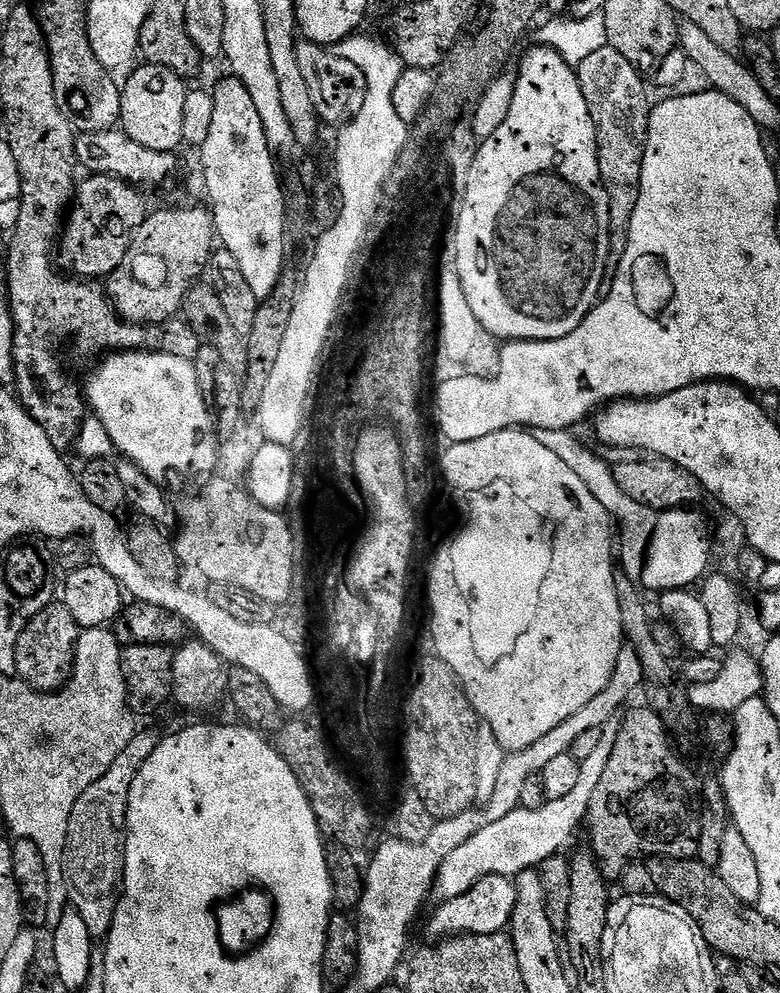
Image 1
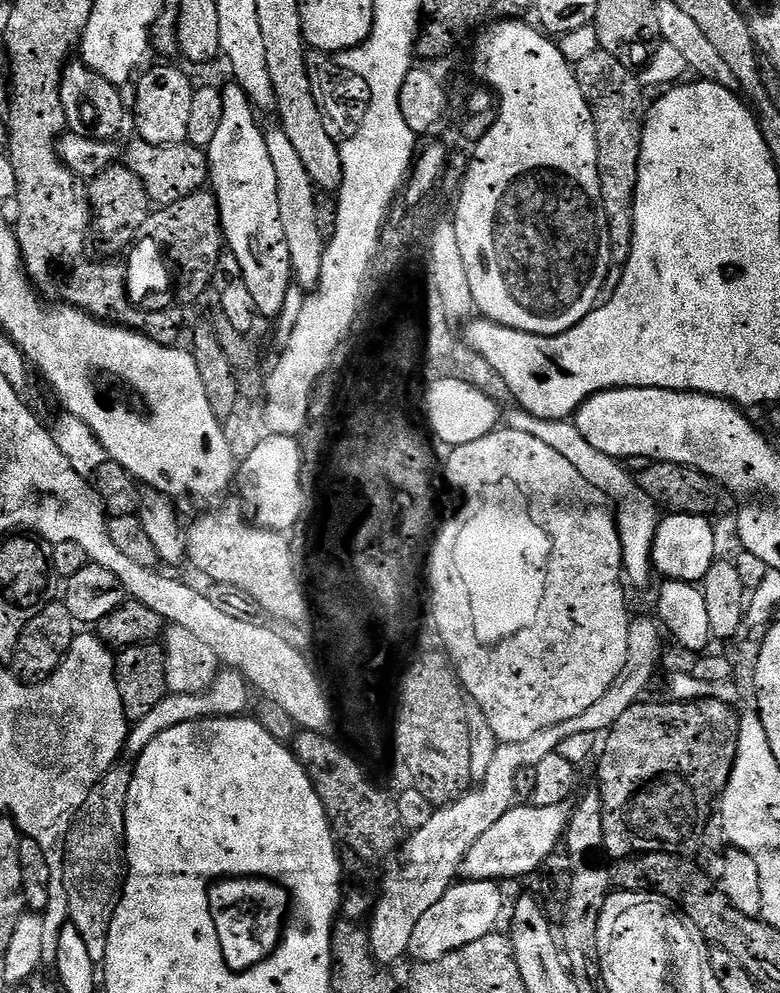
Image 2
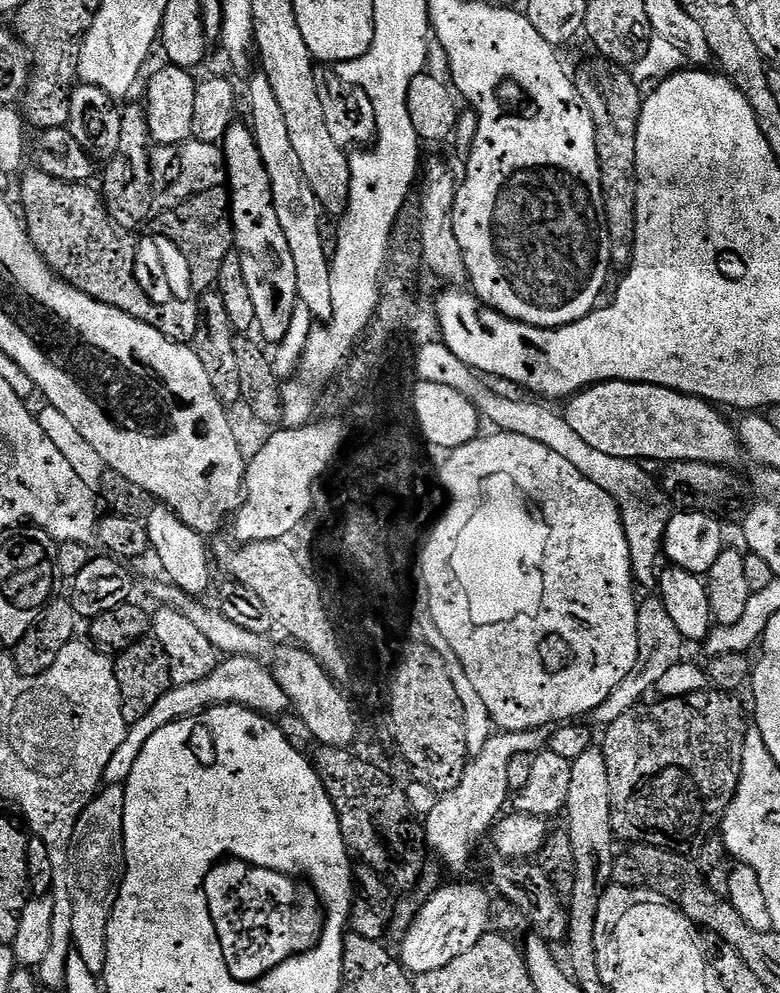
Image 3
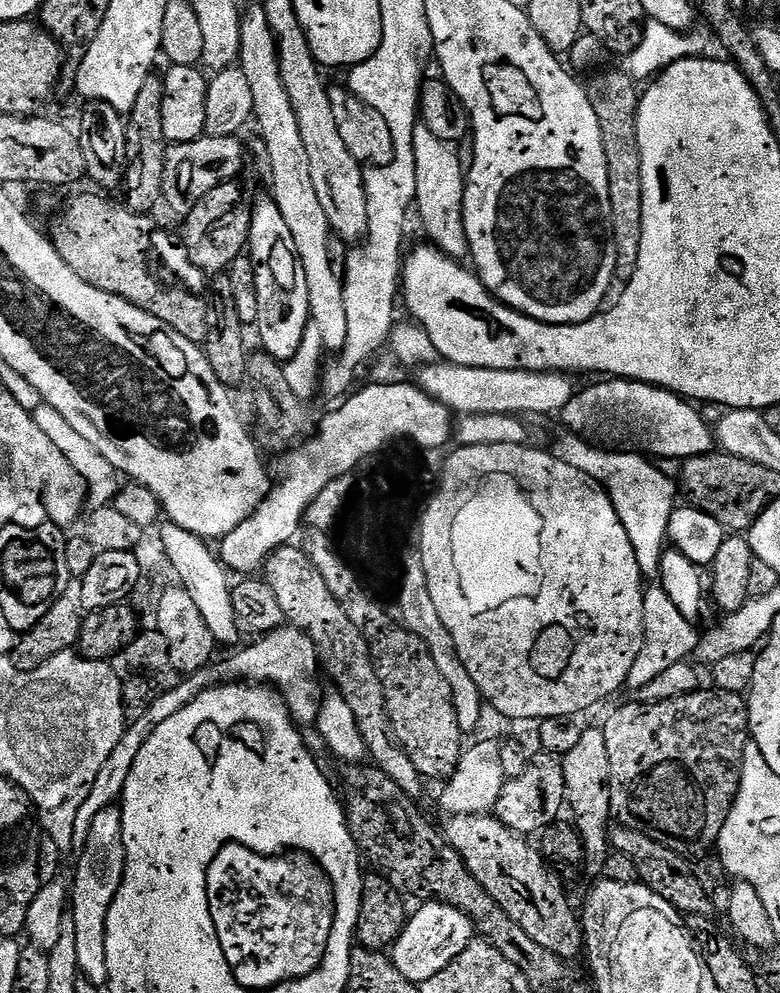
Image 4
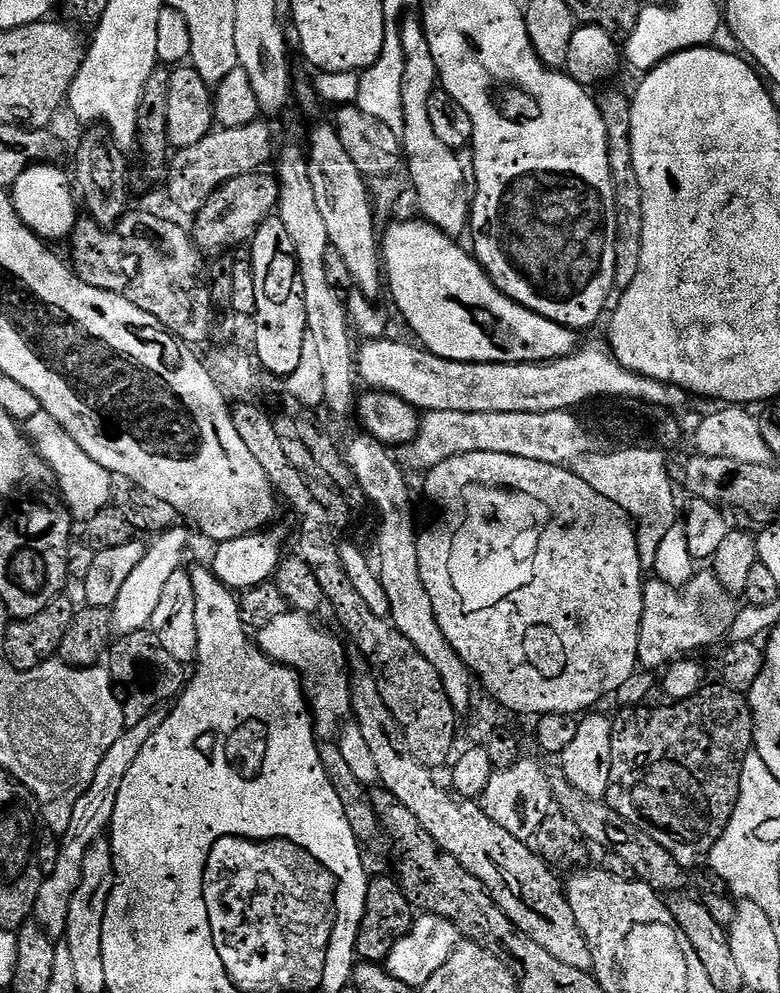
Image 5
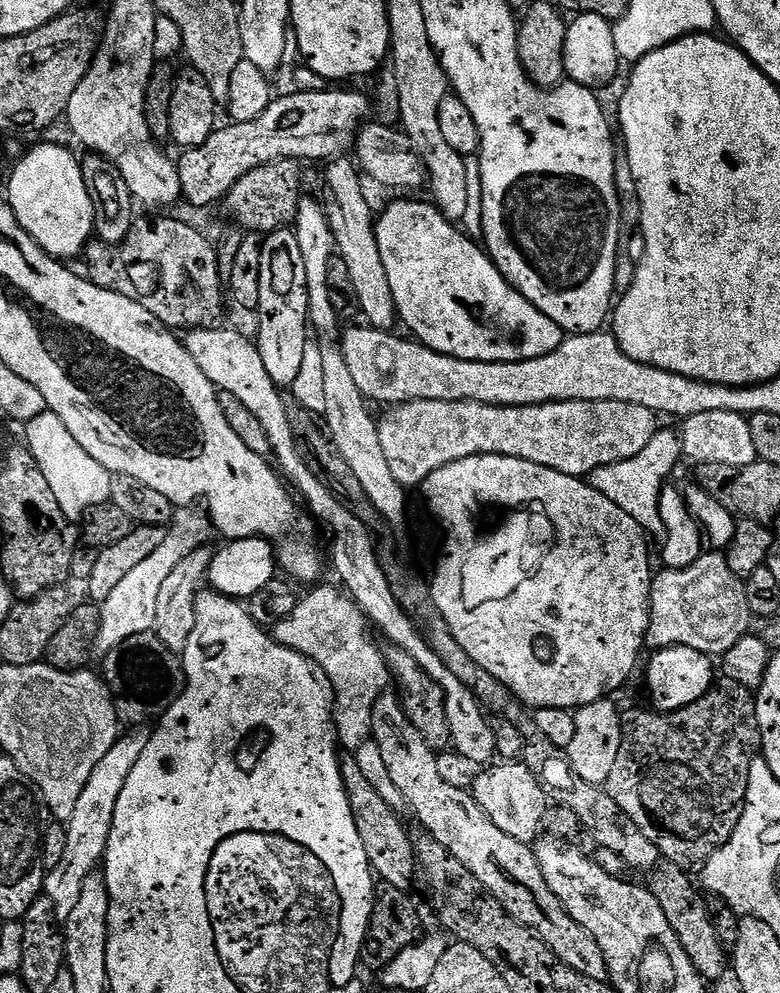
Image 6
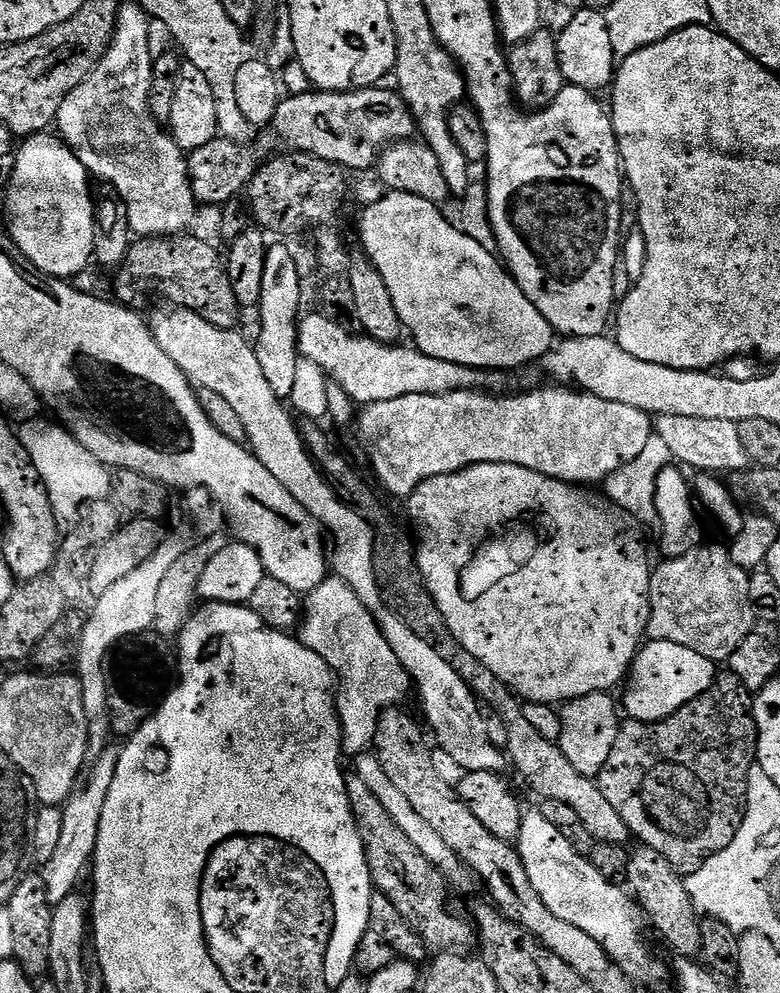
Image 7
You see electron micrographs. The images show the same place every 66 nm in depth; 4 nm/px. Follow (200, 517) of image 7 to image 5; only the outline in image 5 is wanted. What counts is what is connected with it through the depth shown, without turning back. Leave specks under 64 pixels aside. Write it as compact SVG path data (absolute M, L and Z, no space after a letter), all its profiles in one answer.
M184 526L169 528L167 532L159 533L155 537L153 544L147 545L142 562L134 566L134 574L126 578L122 590L118 593L115 604L110 611L112 614L113 633L125 636L131 632L145 631L151 625L154 618L154 610L158 607L158 602L162 595L162 589L166 582L170 582L170 574L181 571L184 560L184 551L188 548L189 529Z

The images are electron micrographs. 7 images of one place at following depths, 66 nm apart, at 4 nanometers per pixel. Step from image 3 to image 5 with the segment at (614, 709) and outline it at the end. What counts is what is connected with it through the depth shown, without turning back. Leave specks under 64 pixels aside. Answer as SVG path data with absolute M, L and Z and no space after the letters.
M711 570L697 571L692 581L682 589L671 588L661 580L649 579L644 585L644 609L642 610L642 626L638 634L638 664L641 669L663 669L665 666L681 659L682 654L696 654L699 648L708 648L727 637L734 626L734 618L738 611L733 593L724 587L723 582Z

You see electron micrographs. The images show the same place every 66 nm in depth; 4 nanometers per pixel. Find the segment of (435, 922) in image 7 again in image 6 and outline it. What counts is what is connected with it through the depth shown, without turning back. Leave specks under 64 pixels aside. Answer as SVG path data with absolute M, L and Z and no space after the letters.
M354 756L341 763L343 776L343 788L346 792L347 802L350 804L351 814L354 817L355 830L358 832L359 841L366 851L368 864L373 873L386 884L393 884L402 889L409 887L412 879L417 879L418 865L416 863L416 851L412 846L409 832L404 830L401 813L395 812L388 803L379 797L374 786L363 777L362 770Z

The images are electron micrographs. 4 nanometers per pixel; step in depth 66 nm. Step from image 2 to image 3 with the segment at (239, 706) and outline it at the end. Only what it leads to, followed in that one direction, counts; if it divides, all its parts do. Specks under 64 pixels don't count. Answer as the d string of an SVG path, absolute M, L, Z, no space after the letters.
M229 656L221 659L216 669L206 678L198 678L198 682L186 682L168 689L158 702L154 702L153 708L148 713L142 714L138 722L134 722L128 729L126 739L122 746L114 750L114 756L110 758L104 770L103 783L124 784L128 779L130 770L134 770L134 762L138 762L138 754L162 726L170 726L187 716L196 716L219 704L241 704L243 708L253 708L256 712L263 712L269 718L279 717L289 707L290 701L285 696L282 686L276 681L275 675L263 659L254 656Z

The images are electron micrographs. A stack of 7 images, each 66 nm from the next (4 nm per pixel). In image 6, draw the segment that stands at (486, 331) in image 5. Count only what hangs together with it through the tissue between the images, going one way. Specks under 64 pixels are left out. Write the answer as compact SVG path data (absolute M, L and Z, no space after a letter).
M400 200L390 205L381 216L379 213L376 237L382 266L386 266L386 278L390 278L390 290L394 290L399 319L419 343L444 356L478 362L522 362L558 350L562 339L560 327L550 322L550 318L546 318L546 314L539 312L529 300L522 298L522 294L506 282L483 247L431 203Z

